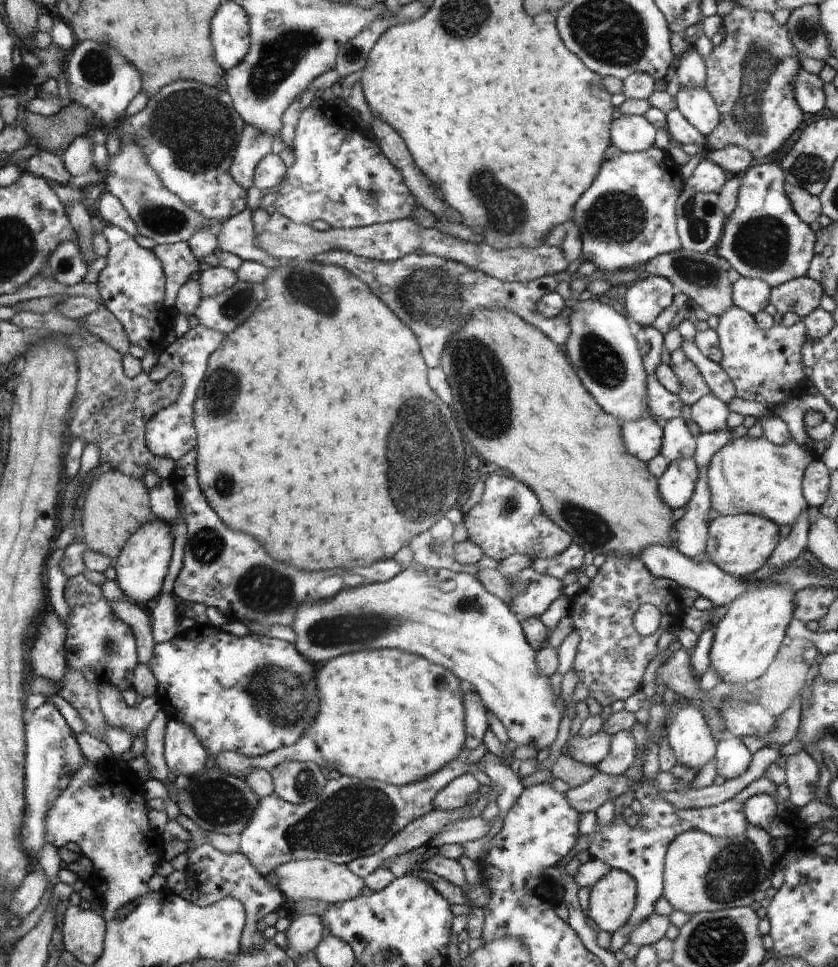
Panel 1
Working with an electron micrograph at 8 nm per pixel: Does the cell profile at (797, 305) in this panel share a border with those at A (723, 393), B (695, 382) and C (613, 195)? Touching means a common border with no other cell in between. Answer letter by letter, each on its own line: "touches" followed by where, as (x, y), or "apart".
A: apart
B: apart
C: apart

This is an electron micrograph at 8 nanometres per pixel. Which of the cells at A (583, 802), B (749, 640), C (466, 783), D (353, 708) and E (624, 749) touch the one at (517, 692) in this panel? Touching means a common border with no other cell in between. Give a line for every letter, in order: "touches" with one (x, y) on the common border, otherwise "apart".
A: apart
B: apart
C: apart
D: touches (400, 650)
E: apart

